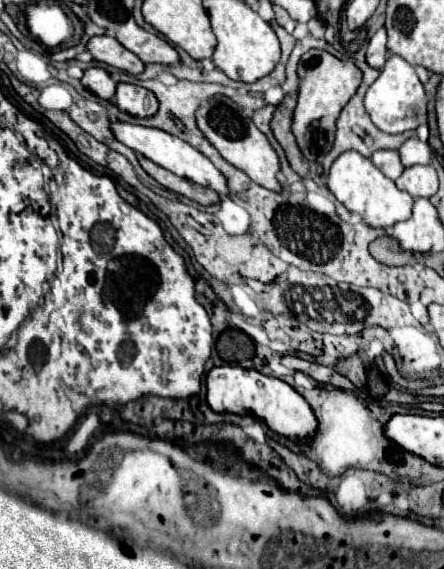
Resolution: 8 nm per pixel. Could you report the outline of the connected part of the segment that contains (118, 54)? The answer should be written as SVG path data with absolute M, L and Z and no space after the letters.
M99 35L91 37L87 43L87 51L93 55L95 61L107 63L111 67L117 67L121 71L127 71L131 75L139 75L143 71L143 61L119 45L119 41L111 35Z

